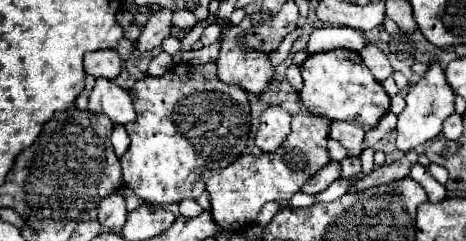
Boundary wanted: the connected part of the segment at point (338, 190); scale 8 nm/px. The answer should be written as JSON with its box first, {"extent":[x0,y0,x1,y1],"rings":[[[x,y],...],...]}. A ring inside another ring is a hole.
{"extent":[314,181,350,203],"rings":[[[336,181],[336,183],[332,183],[328,189],[324,189],[322,193],[316,193],[314,195],[314,201],[316,203],[322,203],[322,201],[334,201],[334,199],[338,199],[338,197],[342,197],[346,191],[348,191],[348,187],[350,187],[350,183],[346,183],[346,181]]]}

